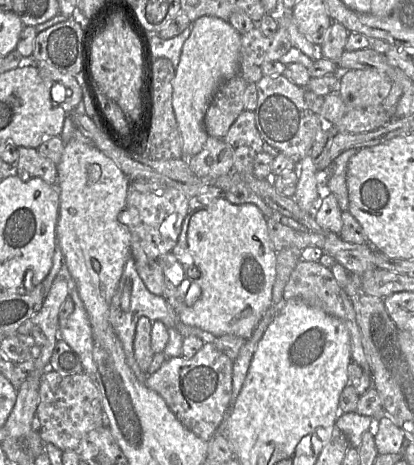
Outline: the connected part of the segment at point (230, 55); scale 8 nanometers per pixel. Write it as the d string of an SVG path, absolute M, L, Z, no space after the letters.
M202 16L192 25L190 36L184 42L181 57L173 80L172 106L183 141L183 158L189 160L204 147L209 134L204 126L204 117L218 88L227 80L240 73L248 84L257 83L264 76L261 66L240 64L241 34L221 18Z

